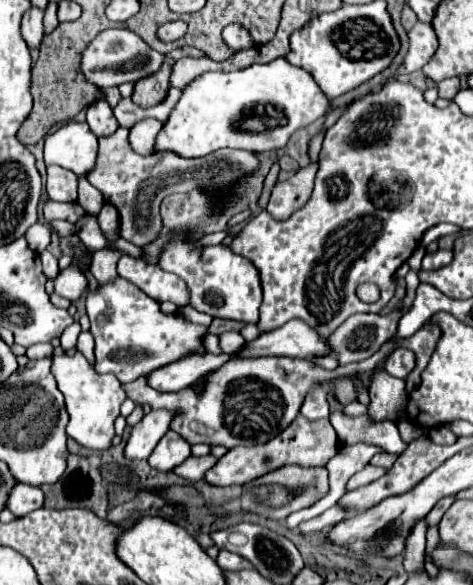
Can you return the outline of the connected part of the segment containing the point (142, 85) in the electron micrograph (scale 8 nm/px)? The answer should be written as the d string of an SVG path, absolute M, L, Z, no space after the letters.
M181 47L181 49L173 49L171 53L165 55L163 65L159 67L157 73L147 75L143 79L139 79L137 83L133 83L133 95L131 99L141 105L141 107L151 107L153 103L159 103L165 97L165 91L169 89L169 75L171 75L171 67L177 59L181 57L204 57L205 54L191 47Z

